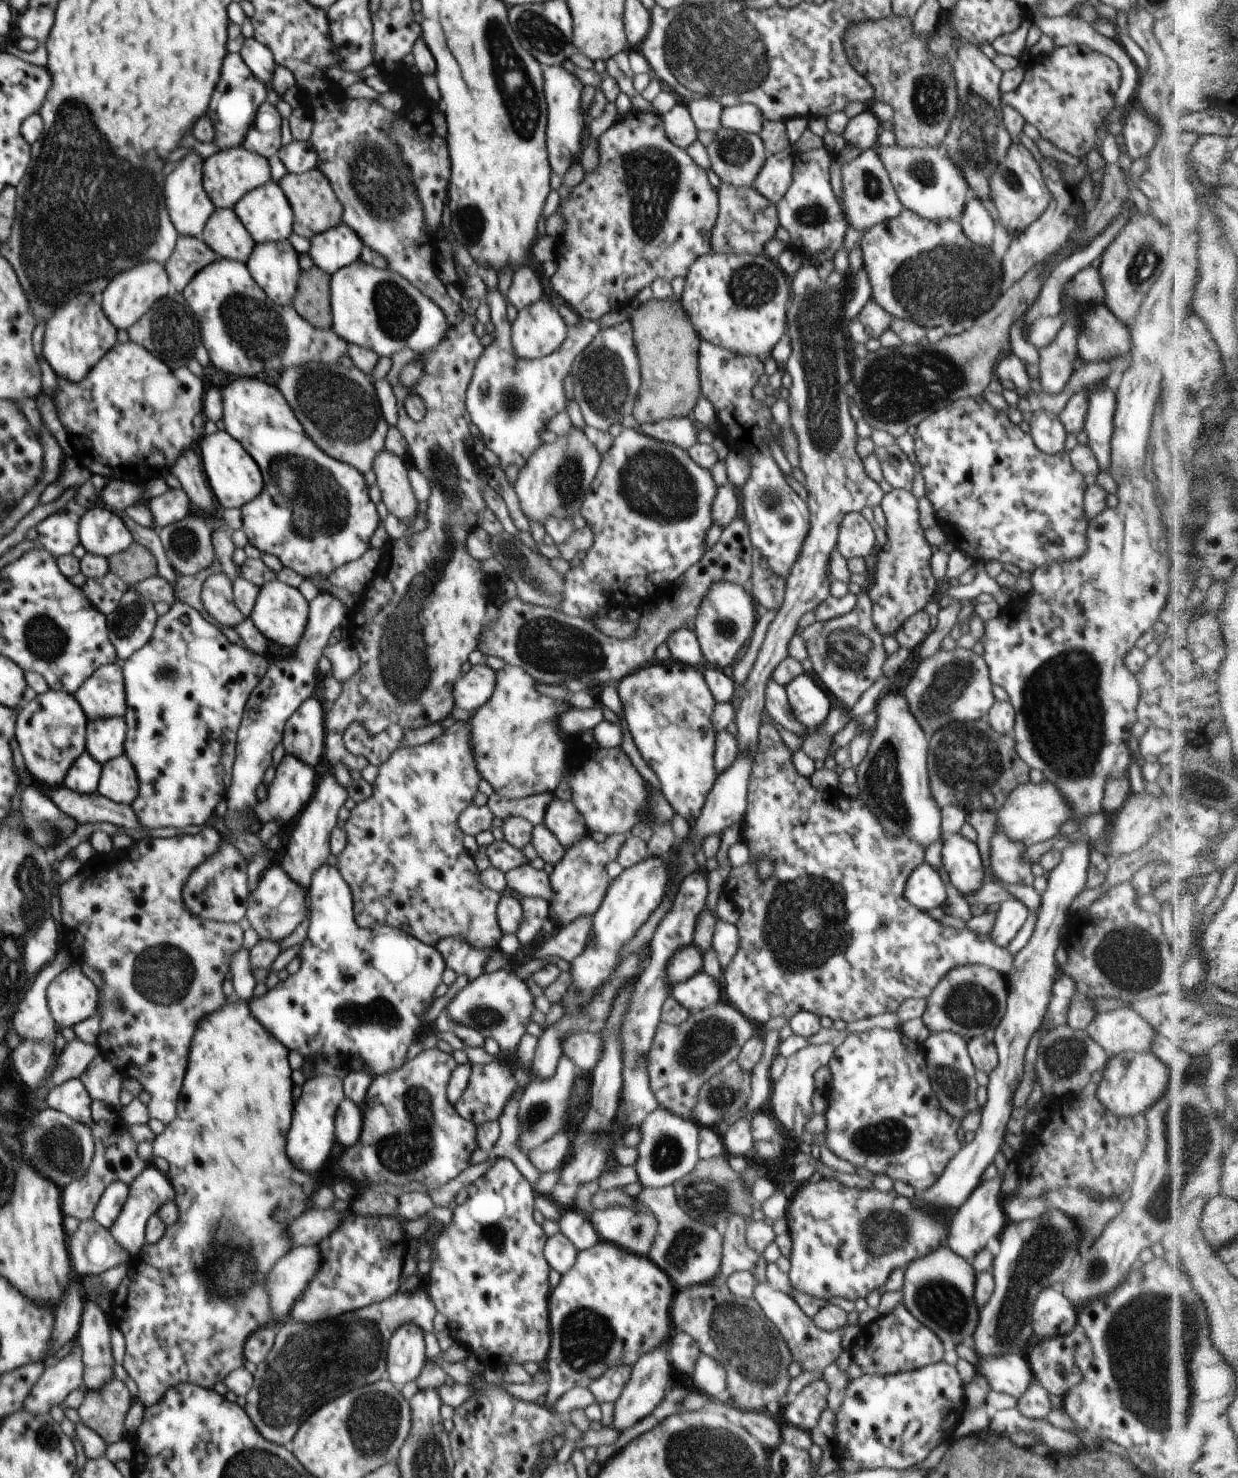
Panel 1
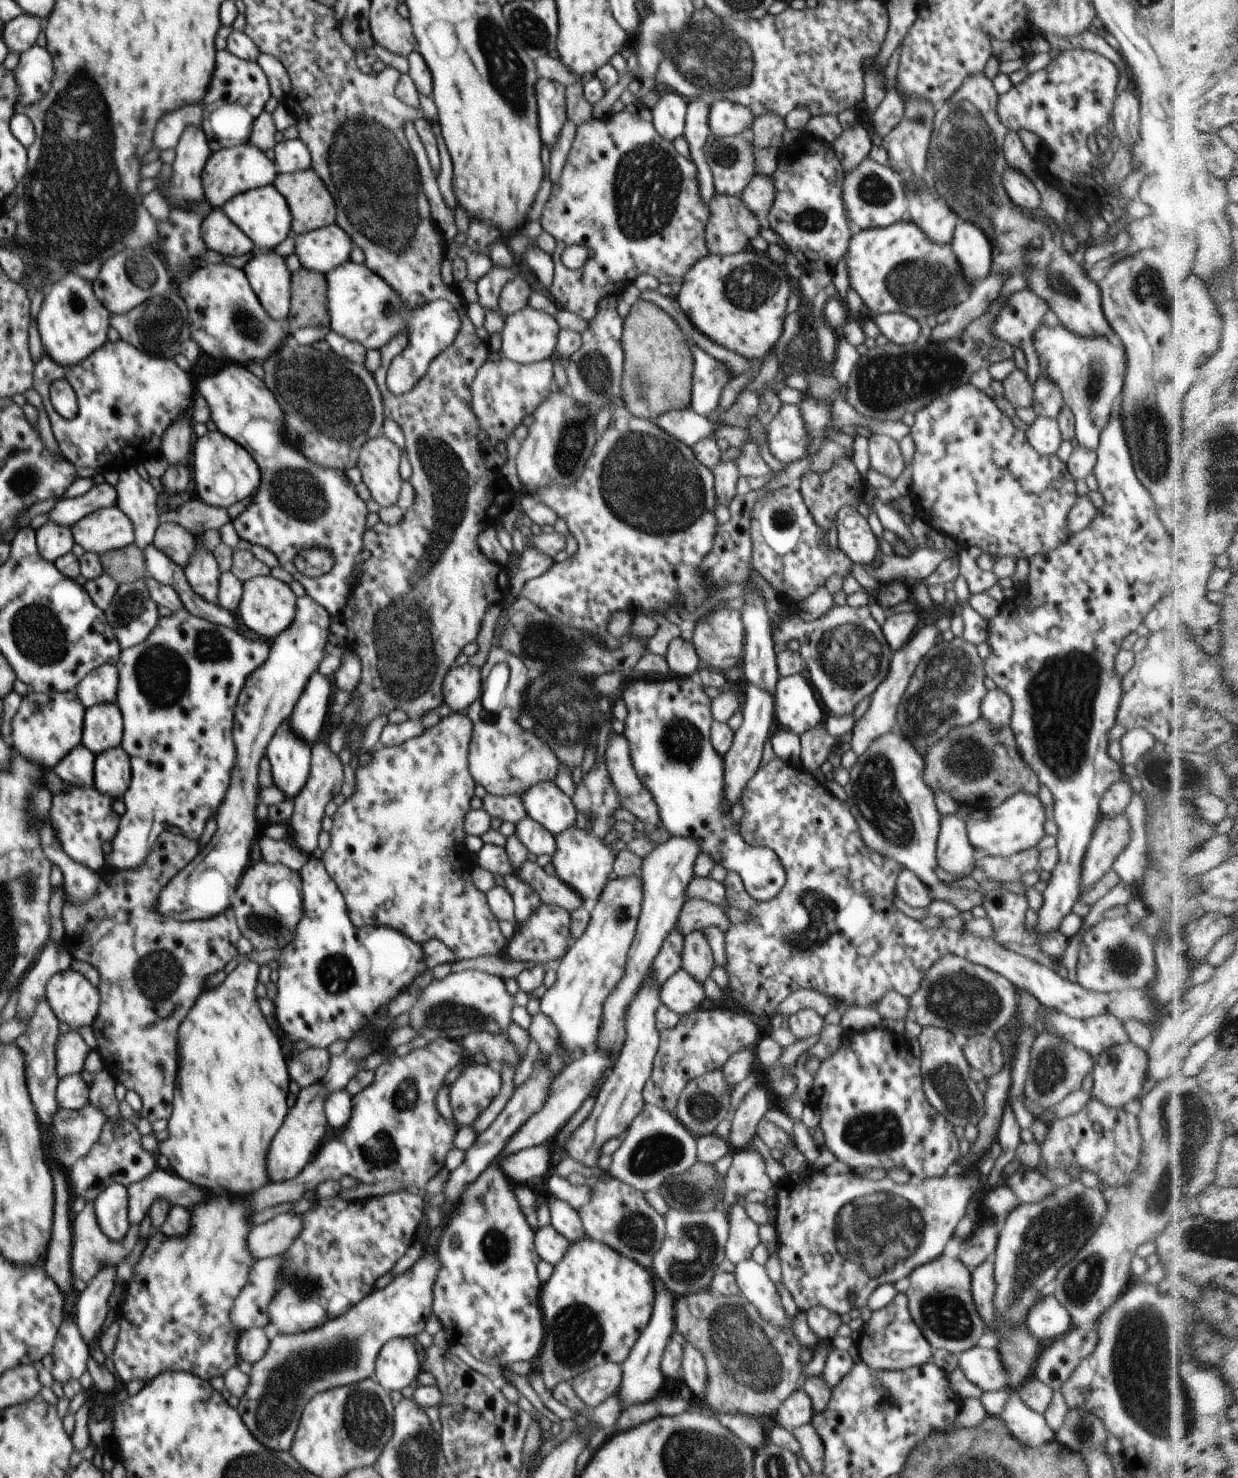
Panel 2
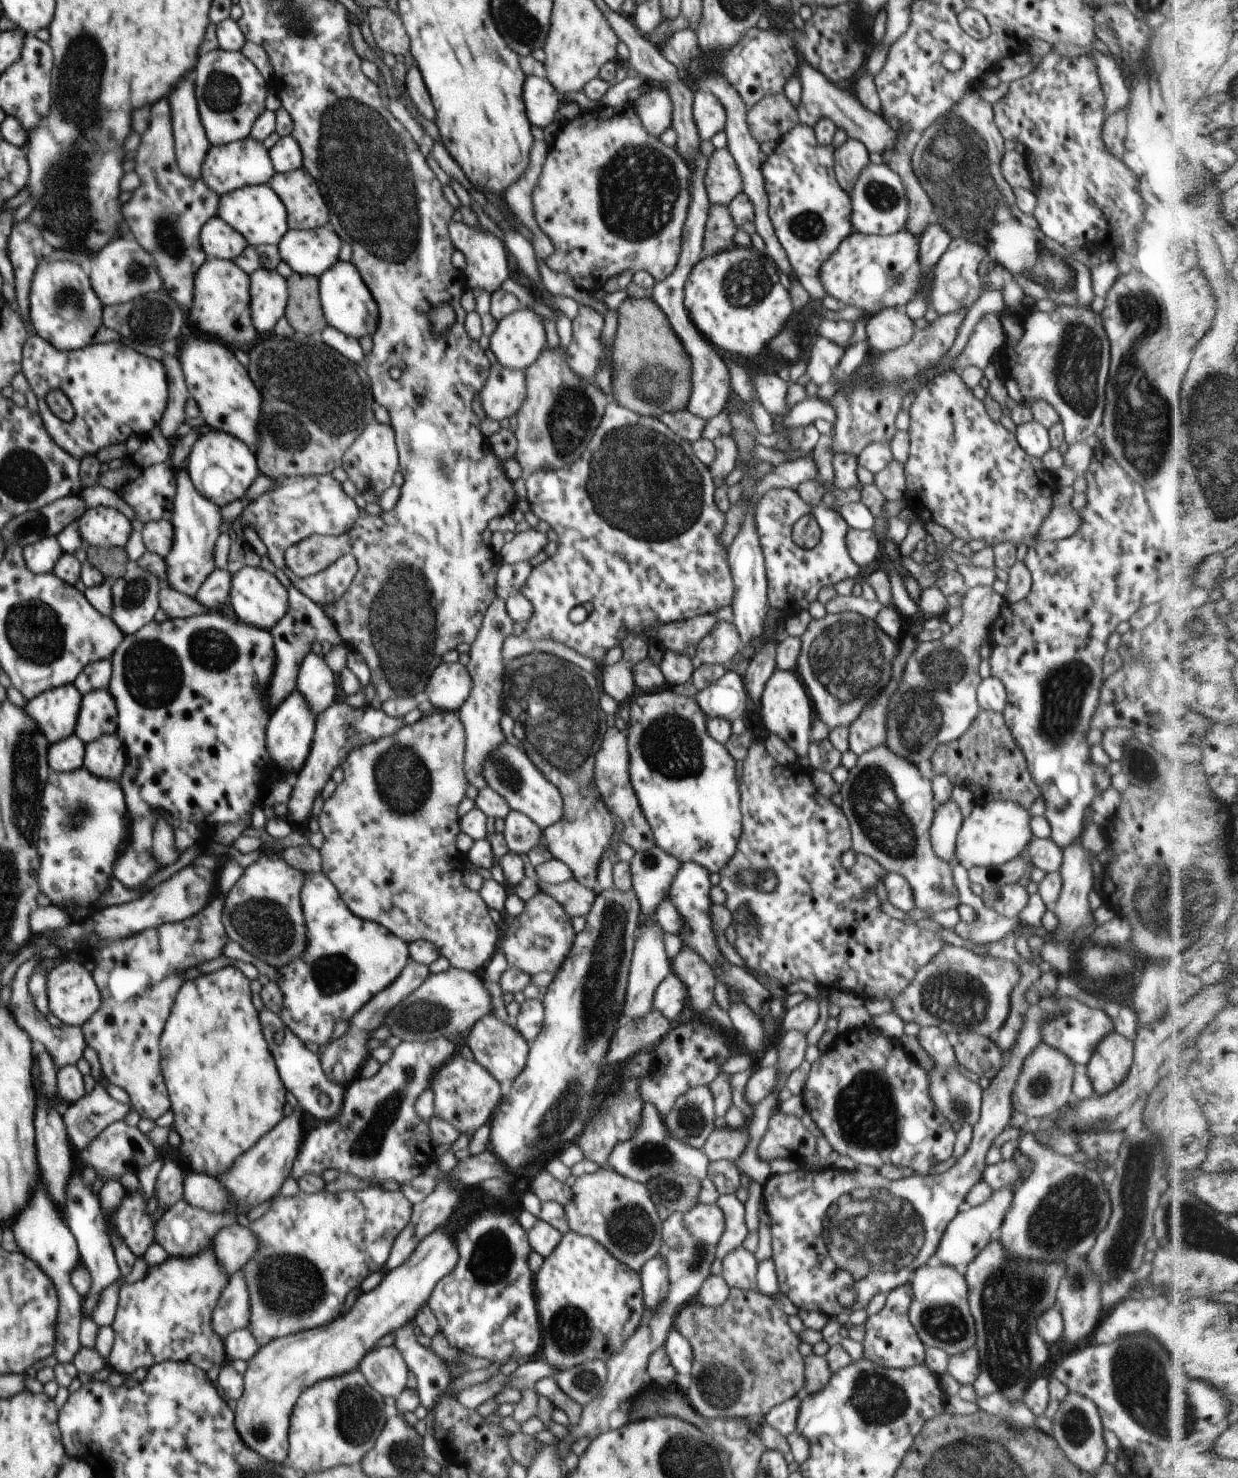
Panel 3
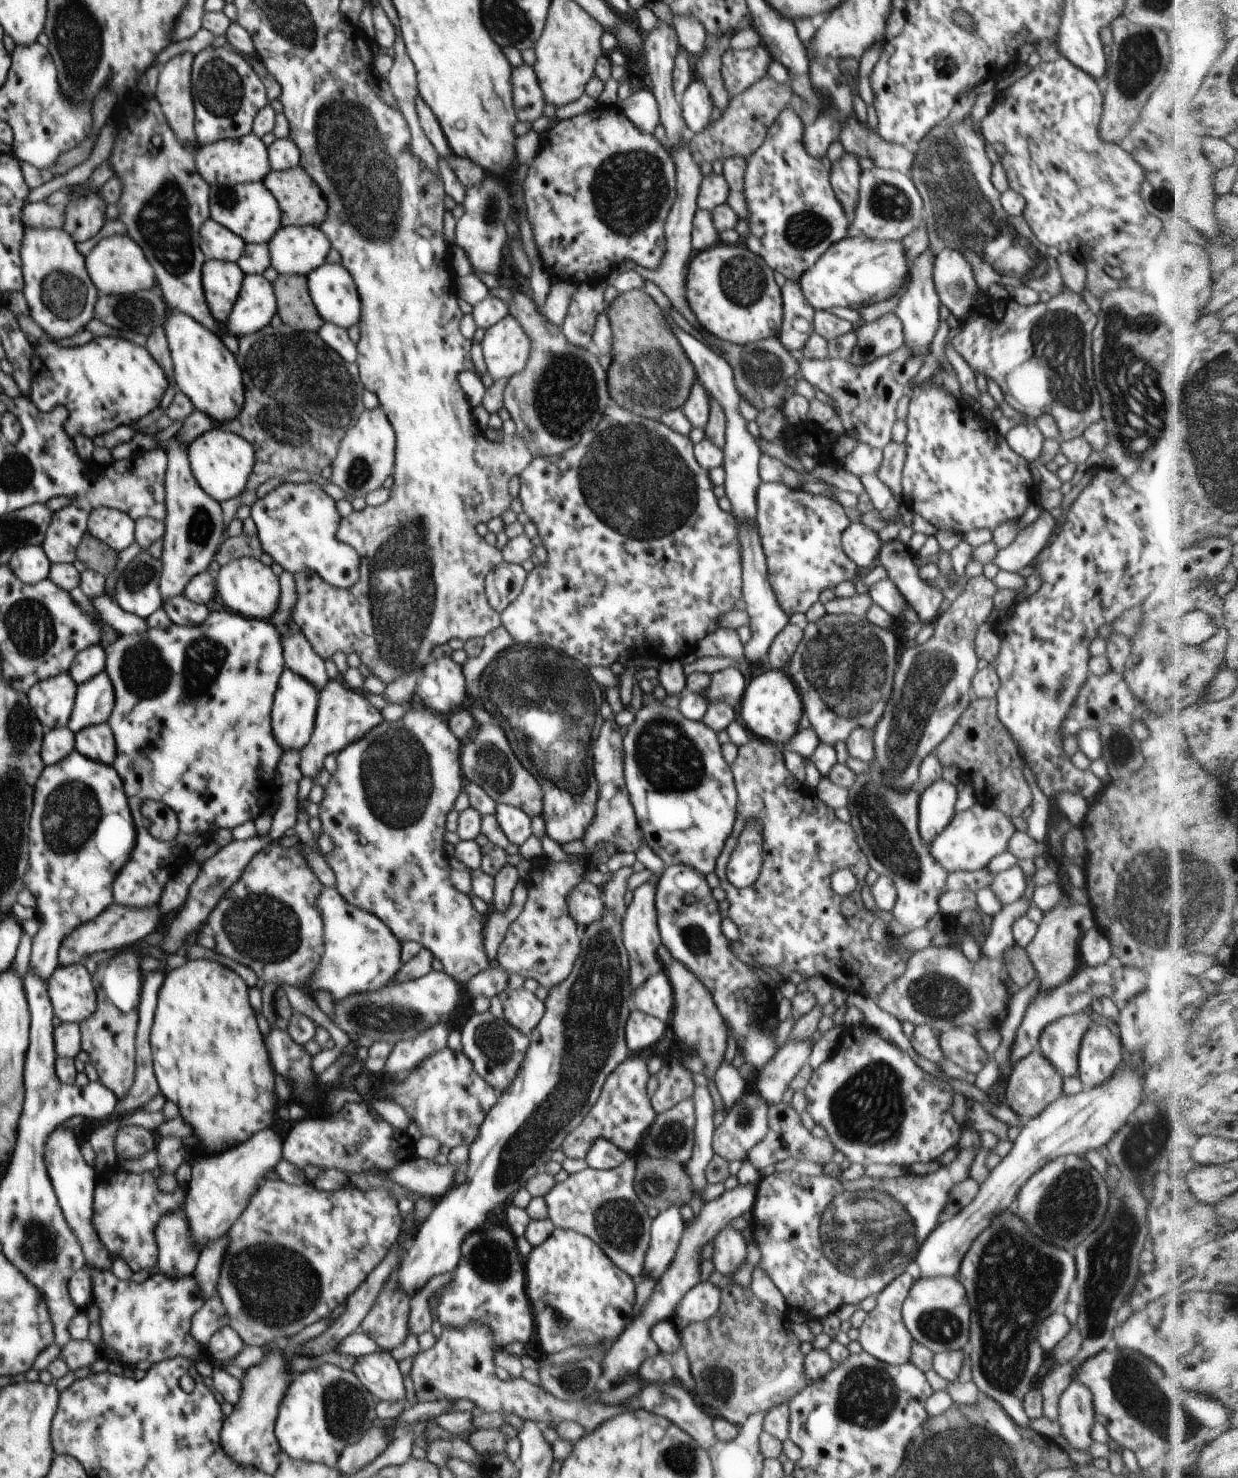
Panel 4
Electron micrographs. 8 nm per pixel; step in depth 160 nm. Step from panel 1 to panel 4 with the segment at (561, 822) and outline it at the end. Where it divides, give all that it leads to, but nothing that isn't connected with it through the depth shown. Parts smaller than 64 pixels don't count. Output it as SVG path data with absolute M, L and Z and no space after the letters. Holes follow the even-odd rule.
M482 724L480 732L474 740L467 739L466 746L461 744L460 764L466 782L475 782L488 793L488 796L496 803L504 803L523 810L530 818L542 817L543 814L543 790L536 778L522 766L516 755L514 748L510 748L510 740L506 740L506 732L500 726L492 724Z

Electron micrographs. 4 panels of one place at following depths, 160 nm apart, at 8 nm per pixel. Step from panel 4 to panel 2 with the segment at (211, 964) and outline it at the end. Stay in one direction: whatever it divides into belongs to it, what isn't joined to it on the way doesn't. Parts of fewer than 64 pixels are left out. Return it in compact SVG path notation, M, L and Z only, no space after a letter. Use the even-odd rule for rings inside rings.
M245 959L241 963L234 965L234 972L229 974L220 986L213 989L206 989L199 994L194 1006L186 1015L180 1028L178 1029L178 1056L179 1072L177 1074L176 1088L173 1096L173 1111L171 1117L167 1120L168 1139L160 1142L159 1154L164 1155L170 1162L171 1171L182 1177L195 1187L208 1192L214 1196L205 1198L201 1203L195 1204L189 1208L191 1214L190 1232L186 1236L169 1237L161 1230L152 1231L147 1240L145 1248L138 1262L133 1267L133 1274L129 1281L124 1285L126 1297L117 1313L117 1321L120 1326L117 1342L112 1355L115 1364L117 1378L123 1386L126 1386L132 1380L140 1380L145 1386L161 1373L165 1372L187 1372L199 1376L201 1379L208 1381L216 1376L224 1376L225 1372L240 1362L237 1354L237 1340L239 1339L239 1328L231 1321L229 1316L230 1308L234 1306L234 1300L238 1298L240 1290L248 1284L248 1274L254 1266L254 1258L246 1248L246 1236L252 1228L250 1224L250 1208L244 1200L246 1194L262 1188L268 1184L268 1174L266 1174L266 1154L270 1148L270 1142L278 1128L282 1126L284 1118L288 1114L288 1082L290 1082L290 1073L288 1072L287 1062L283 1046L273 1028L270 1028L268 1021L262 1014L259 1007L259 999L256 997L256 984L259 982L260 965L255 961Z

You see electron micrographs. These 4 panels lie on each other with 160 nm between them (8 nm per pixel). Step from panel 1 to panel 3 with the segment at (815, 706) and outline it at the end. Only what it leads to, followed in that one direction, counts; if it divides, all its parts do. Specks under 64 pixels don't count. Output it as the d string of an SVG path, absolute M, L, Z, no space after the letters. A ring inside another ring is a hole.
M776 668L771 679L766 683L760 704L757 715L761 717L764 728L782 738L798 758L806 756L815 715L806 686L798 675L794 671L779 671Z

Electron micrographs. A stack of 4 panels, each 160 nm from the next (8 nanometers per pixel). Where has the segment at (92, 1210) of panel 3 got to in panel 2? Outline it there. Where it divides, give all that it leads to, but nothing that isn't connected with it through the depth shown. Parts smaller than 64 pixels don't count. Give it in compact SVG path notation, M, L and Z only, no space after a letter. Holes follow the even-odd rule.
M104 1267L88 1283L87 1288L78 1293L73 1317L89 1347L92 1347L102 1336L102 1324L110 1310L108 1298L117 1283L116 1280L116 1269Z

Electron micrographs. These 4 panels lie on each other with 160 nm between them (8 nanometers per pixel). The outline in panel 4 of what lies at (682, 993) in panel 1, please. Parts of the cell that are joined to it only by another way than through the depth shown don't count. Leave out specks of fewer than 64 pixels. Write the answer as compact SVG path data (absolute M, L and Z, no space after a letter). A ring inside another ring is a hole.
M665 972L648 977L640 988L632 990L638 1009L655 1016L659 1021L671 1022L674 1010L674 993Z

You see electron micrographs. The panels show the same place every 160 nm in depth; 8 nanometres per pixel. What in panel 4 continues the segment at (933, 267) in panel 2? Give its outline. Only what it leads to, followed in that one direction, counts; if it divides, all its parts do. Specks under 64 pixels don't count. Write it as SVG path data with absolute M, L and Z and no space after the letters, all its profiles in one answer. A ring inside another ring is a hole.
M846 236L834 243L810 267L799 280L806 300L816 311L828 311L832 306L859 310L862 307L886 301L894 297L906 284L909 276L909 262L901 241L881 241L865 236Z

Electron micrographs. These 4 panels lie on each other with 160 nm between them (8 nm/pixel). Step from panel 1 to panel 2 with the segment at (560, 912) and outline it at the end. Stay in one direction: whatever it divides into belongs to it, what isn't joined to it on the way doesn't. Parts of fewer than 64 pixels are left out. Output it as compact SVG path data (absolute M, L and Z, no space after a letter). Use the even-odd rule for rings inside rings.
M576 825L567 828L560 835L554 836L556 852L551 856L551 863L554 865L556 876L574 892L577 892L583 901L588 900L588 898L598 900L609 881L610 872L613 871L616 851L608 848L595 834L580 830Z

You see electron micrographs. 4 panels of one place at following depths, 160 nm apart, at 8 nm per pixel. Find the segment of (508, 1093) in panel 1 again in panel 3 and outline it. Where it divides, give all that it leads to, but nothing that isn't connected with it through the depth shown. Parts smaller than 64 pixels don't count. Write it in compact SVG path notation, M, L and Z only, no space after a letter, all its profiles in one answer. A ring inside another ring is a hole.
M458 1053L437 1070L430 1088L435 1094L434 1114L447 1120L461 1134L474 1134L495 1112L502 1096L500 1083L487 1068L479 1062L464 1059Z

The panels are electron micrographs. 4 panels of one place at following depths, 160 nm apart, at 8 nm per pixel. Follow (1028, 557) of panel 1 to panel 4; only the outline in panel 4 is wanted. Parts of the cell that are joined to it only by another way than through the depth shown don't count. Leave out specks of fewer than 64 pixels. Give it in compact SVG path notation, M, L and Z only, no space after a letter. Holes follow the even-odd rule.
M926 379L922 384L915 387L909 401L907 417L904 420L907 424L907 437L904 442L906 456L901 478L903 486L902 500L912 511L916 512L916 514L920 514L924 520L928 520L928 522L932 523L938 531L952 531L960 536L965 535L967 532L980 529L989 530L992 533L993 530L1002 523L1018 521L1022 514L1024 514L1026 508L1029 507L1030 502L1035 502L1037 500L1038 486L1031 473L1029 461L1023 459L1017 452L1014 452L1013 448L1010 448L1006 437L1001 435L993 424L990 424L990 427L984 424L985 418L982 415L976 413L960 396L957 397L953 395L942 385L933 383L930 379Z

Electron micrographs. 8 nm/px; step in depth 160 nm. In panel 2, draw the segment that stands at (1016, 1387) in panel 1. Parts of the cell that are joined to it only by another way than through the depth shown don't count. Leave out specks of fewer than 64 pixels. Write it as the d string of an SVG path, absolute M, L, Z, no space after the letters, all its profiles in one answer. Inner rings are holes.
M978 1345L957 1355L957 1364L970 1382L983 1391L999 1391L1009 1384L1009 1374L996 1347Z

